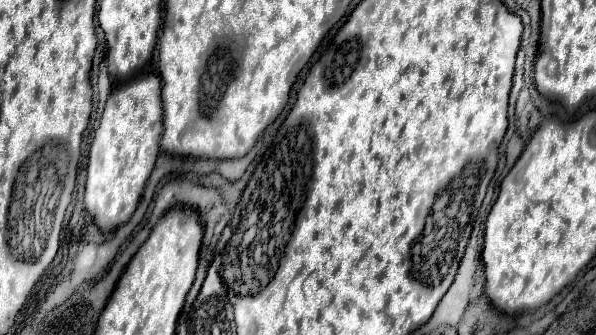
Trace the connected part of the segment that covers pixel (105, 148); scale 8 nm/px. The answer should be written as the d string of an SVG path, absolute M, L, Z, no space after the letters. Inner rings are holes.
M155 74L133 78L127 84L115 88L107 98L89 150L85 182L85 210L103 232L123 226L137 210L145 182L151 176L159 154L159 138L163 128L155 126L161 120L161 80Z

